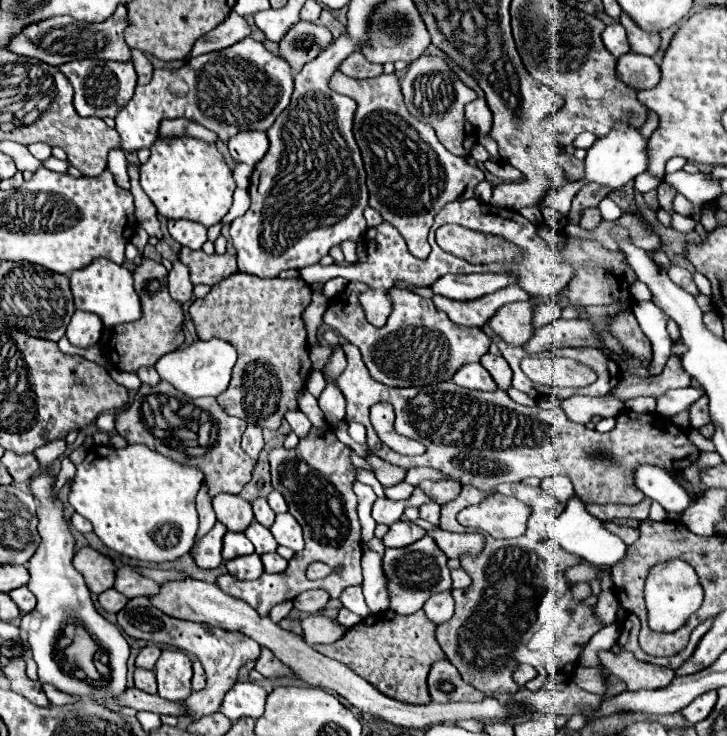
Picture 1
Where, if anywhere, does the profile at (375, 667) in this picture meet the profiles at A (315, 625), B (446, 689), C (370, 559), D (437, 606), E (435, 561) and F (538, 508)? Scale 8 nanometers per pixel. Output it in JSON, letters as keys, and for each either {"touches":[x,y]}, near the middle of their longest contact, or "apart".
{"A":{"touches":[333,641]},"B":{"touches":[427,677]},"C":{"touches":[379,612]},"D":{"touches":[428,618]},"E":{"touches":[404,614]},"F":{"touches":[438,642]}}

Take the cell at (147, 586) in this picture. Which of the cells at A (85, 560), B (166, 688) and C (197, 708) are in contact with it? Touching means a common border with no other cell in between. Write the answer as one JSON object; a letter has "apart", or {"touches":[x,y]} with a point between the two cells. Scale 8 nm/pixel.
{"A":{"touches":[114,576]},"B":"apart","C":{"touches":[139,596]}}

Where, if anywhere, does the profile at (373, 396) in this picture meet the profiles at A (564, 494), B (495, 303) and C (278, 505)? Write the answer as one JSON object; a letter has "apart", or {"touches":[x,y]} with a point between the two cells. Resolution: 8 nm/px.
{"A":{"touches":[565,476]},"B":"apart","C":"apart"}

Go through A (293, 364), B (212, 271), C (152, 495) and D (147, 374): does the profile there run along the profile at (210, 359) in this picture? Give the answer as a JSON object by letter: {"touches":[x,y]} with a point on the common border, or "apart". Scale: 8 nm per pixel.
{"A":{"touches":[235,361]},"B":"apart","C":"apart","D":{"touches":[157,372]}}

